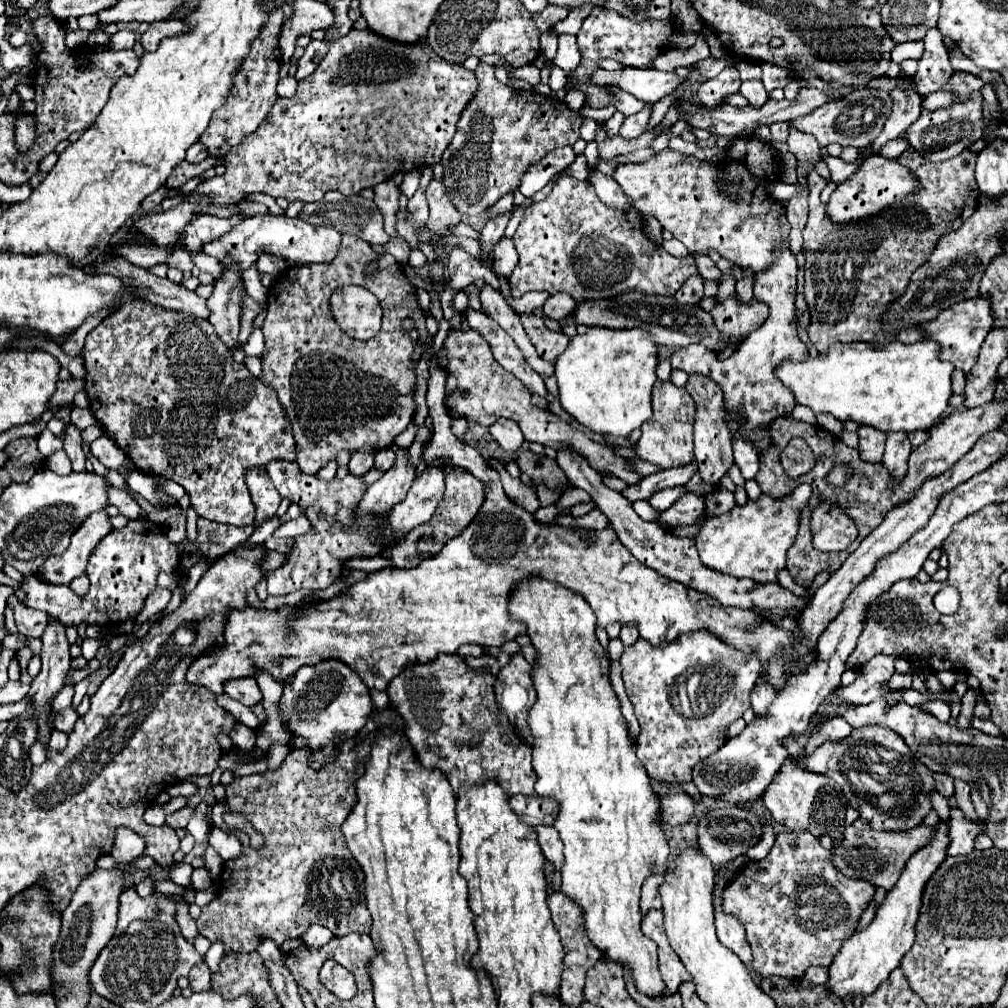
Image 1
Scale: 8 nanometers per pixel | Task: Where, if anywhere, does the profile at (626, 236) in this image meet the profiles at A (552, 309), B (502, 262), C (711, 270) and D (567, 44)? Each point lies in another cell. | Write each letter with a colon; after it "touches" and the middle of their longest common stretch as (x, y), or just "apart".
A: touches (565, 293)
B: touches (517, 256)
C: touches (696, 265)
D: apart

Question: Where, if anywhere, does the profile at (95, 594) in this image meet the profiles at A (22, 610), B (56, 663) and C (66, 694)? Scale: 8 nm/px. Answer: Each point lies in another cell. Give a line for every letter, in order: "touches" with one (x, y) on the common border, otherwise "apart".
A: touches (36, 609)
B: touches (58, 620)
C: apart

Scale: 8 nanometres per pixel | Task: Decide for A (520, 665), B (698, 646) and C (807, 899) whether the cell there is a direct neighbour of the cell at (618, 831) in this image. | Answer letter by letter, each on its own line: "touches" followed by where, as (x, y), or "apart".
A: touches (534, 687)
B: touches (642, 765)
C: apart

